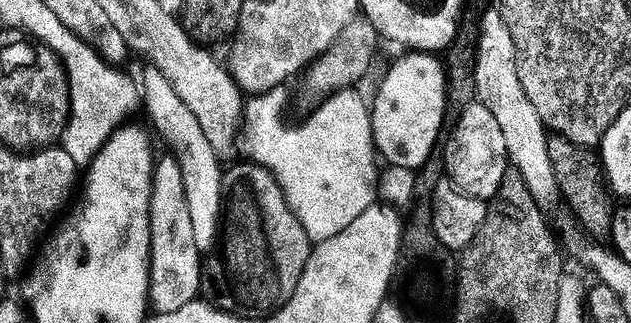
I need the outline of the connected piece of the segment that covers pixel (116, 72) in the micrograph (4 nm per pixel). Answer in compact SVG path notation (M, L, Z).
M90 44L86 48L59 48L56 56L66 69L70 89L70 120L63 130L61 147L73 162L87 166L134 110L137 84L123 70L108 64Z

